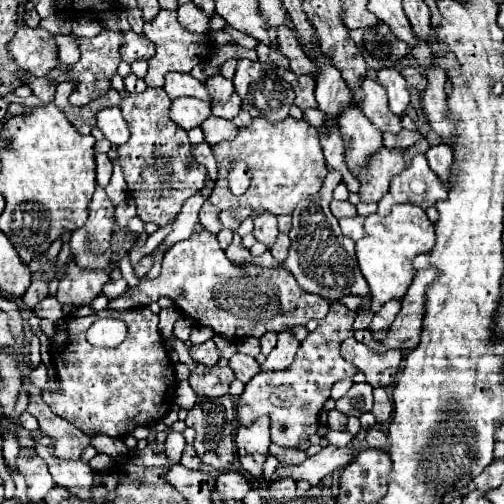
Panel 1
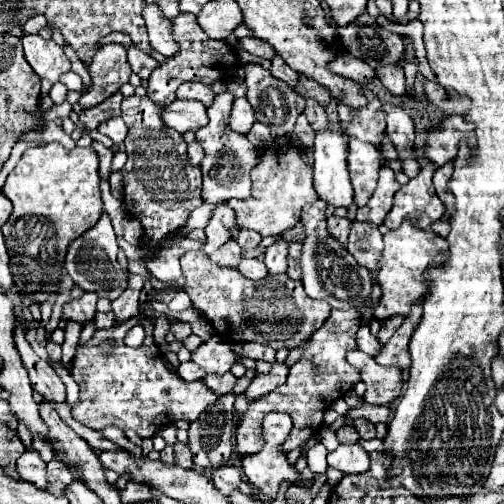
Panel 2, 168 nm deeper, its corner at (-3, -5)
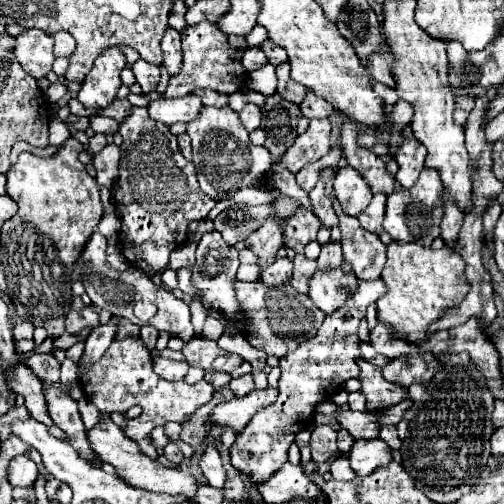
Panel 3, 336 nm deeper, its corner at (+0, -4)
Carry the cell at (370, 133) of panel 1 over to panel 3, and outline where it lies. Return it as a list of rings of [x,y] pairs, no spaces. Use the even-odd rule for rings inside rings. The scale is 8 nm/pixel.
[[[344,167],[338,171],[334,179],[334,197],[342,205],[346,215],[358,217],[364,207],[368,207],[372,199],[372,191],[368,189],[366,181],[360,177],[360,173],[352,167]]]

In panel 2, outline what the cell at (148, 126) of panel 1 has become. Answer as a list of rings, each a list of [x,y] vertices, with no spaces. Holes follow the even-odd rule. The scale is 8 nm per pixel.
[[[129,96],[121,102],[121,118],[129,126],[129,134],[125,140],[127,162],[123,166],[123,190],[125,190],[125,208],[131,216],[135,216],[145,230],[145,238],[159,242],[161,238],[175,234],[179,228],[185,226],[193,208],[197,208],[201,200],[201,170],[193,168],[187,162],[187,144],[179,132],[167,128],[161,118],[163,106],[155,104],[149,96]]]

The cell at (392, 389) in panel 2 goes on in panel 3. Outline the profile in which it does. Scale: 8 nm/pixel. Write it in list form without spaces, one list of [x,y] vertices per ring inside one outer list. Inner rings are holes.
[[[358,359],[360,367],[360,393],[366,397],[366,409],[368,411],[384,411],[400,401],[408,399],[408,391],[396,383],[390,383],[382,377],[382,369]]]

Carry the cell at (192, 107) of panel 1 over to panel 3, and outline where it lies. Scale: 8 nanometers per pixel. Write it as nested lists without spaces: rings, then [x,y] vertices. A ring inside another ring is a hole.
[[[186,95],[180,99],[158,99],[148,105],[150,117],[164,125],[174,125],[178,121],[188,123],[196,119],[200,109],[202,109],[202,103],[196,95]]]

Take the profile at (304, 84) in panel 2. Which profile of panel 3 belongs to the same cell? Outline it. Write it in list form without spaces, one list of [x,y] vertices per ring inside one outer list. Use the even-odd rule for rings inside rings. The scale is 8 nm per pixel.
[[[308,91],[306,99],[300,103],[300,111],[308,119],[324,119],[324,117],[330,117],[334,113],[334,107],[328,101],[324,101],[322,97]]]

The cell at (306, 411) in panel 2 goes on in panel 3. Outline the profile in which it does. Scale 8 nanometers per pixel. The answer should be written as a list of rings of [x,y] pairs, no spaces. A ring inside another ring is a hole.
[[[382,279],[376,281],[360,281],[354,295],[344,303],[344,307],[336,309],[332,315],[326,315],[318,335],[314,339],[306,339],[294,351],[286,353],[280,359],[280,387],[278,399],[270,407],[260,409],[248,427],[236,437],[234,445],[230,447],[232,467],[242,471],[250,485],[264,483],[288,461],[288,447],[294,441],[294,435],[314,417],[314,407],[322,399],[330,399],[334,393],[340,391],[342,383],[352,377],[358,377],[356,359],[360,359],[360,339],[358,339],[358,325],[366,315],[366,307],[378,301],[386,293],[386,285]]]

